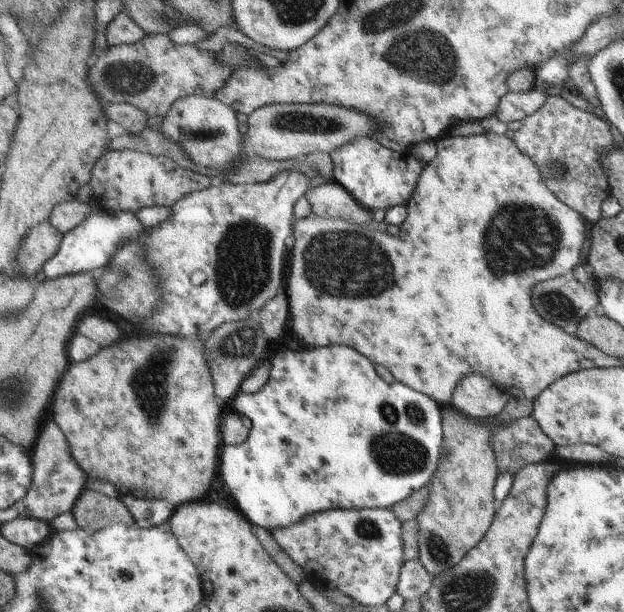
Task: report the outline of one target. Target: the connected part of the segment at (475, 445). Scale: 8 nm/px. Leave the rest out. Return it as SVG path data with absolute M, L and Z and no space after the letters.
M512 396L501 413L487 418L486 422L480 422L478 418L471 418L463 414L453 405L446 406L444 456L439 467L433 475L432 482L428 484L429 497L426 499L426 507L419 513L419 555L418 560L430 573L431 577L445 573L447 567L457 566L463 557L487 534L495 515L497 515L497 502L493 497L493 486L496 484L496 477L499 474L498 460L493 446L494 431L504 423L514 422L514 419L531 415L533 402L531 399L515 398Z

